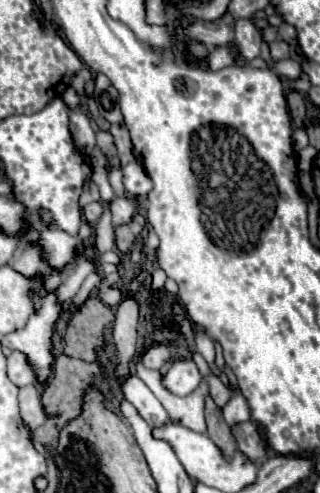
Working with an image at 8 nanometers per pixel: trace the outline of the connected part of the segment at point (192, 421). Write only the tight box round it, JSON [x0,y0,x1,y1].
[136,364,208,432]

